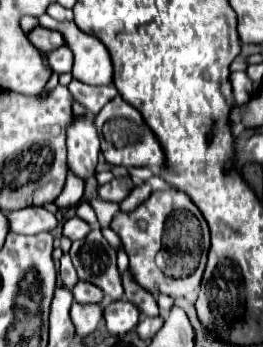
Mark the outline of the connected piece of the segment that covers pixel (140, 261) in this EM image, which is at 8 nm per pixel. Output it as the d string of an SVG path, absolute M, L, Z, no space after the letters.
M162 190L162 192L152 192L146 202L142 202L136 210L132 212L118 212L116 218L110 222L110 228L120 236L124 250L130 258L130 274L134 280L152 292L152 272L154 272L154 254L158 252L158 242L162 240L162 226L166 220L166 214L170 210L194 210L196 206L184 192L180 190Z

